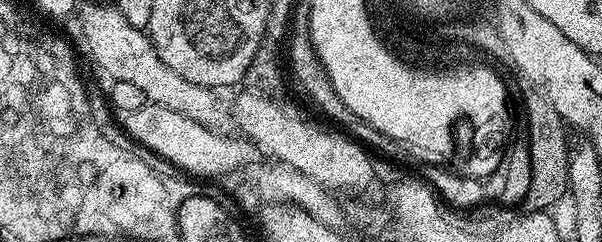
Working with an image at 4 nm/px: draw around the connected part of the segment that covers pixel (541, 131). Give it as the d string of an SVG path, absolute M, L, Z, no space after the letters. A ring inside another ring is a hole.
M528 87L525 90L525 103L528 105L535 103L536 105L532 105L528 109L528 139L526 138L526 148L530 151L532 174L530 175L530 191L524 196L522 205L527 212L543 213L551 207L552 203L557 202L562 195L569 193L569 130L566 128L564 118L558 115L558 111L554 111L552 105L537 103L540 101L540 93L537 89Z

